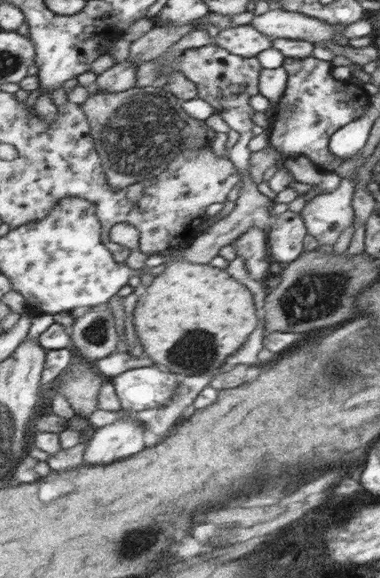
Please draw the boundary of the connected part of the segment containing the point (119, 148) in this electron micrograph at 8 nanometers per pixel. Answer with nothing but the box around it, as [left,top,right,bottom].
[81,84,217,189]

